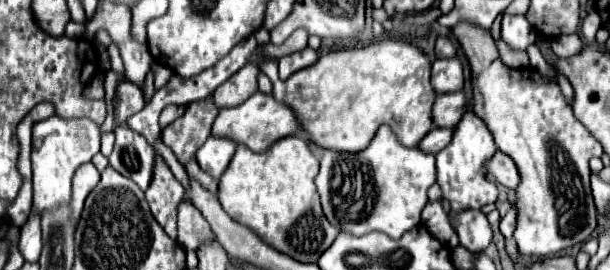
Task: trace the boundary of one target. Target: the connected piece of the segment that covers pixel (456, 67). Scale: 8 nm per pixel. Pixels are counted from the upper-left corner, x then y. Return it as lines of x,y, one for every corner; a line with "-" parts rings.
436,59
432,65
432,81
436,93
460,91
464,87
464,71
460,59

